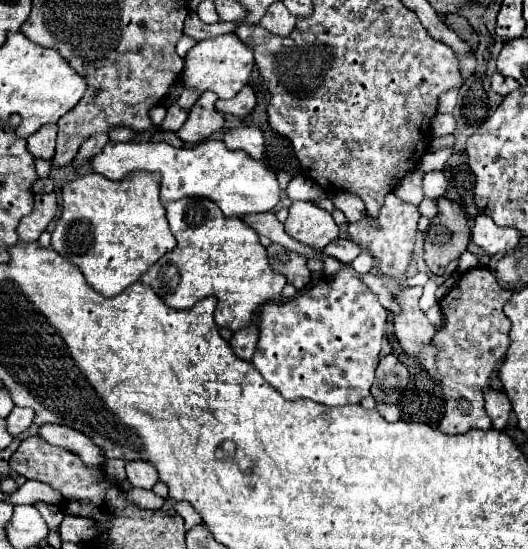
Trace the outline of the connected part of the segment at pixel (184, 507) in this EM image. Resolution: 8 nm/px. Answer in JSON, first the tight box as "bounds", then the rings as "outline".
{"bounds":[173,502,201,530],"outline":[[[173,502],[173,510],[175,510],[179,516],[183,516],[187,530],[189,530],[191,526],[195,526],[195,524],[201,524],[201,516],[195,512],[195,508],[193,508],[191,504],[187,504],[187,502]]]}

